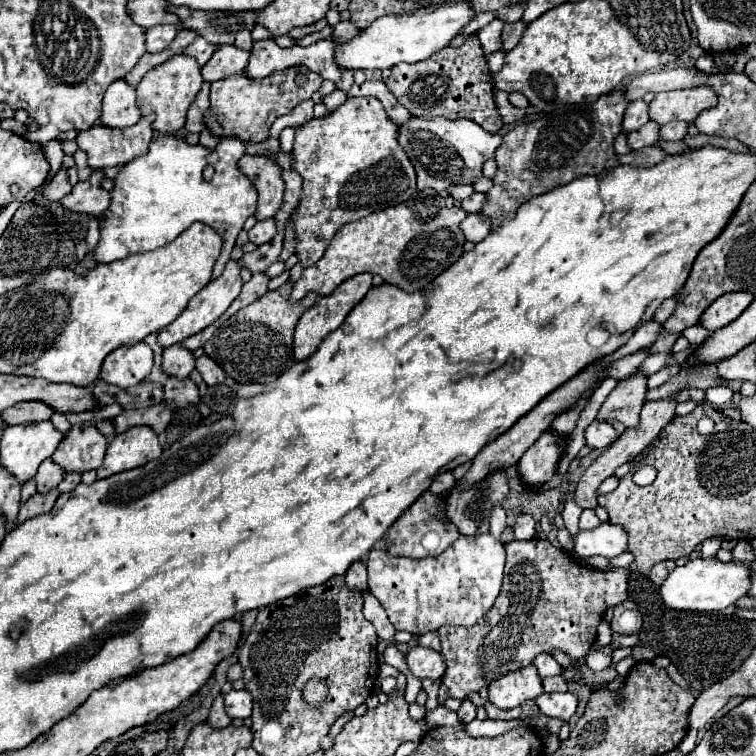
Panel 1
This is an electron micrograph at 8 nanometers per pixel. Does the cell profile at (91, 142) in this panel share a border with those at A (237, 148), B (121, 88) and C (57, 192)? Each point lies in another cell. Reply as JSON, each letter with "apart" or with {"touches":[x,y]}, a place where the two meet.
{"A":{"touches":[143,153]},"B":{"touches":[119,127]},"C":"apart"}

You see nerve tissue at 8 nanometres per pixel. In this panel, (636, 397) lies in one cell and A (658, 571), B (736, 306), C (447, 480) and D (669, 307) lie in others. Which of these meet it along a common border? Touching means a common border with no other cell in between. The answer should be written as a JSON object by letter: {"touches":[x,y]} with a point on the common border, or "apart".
{"A":"apart","B":"apart","C":"apart","D":"apart"}

